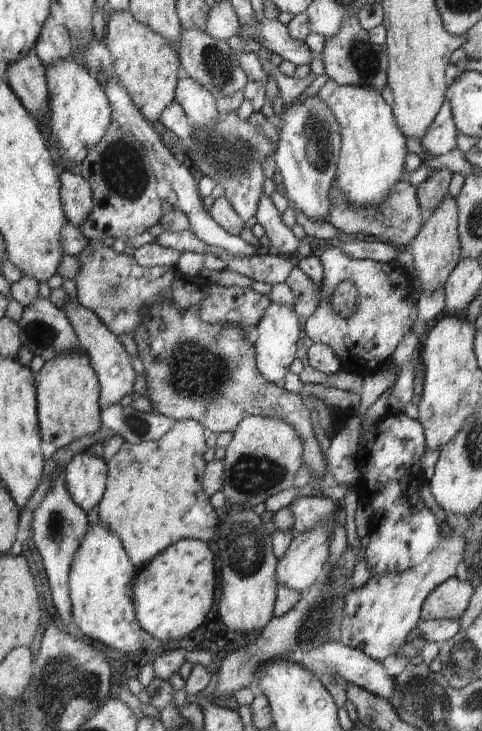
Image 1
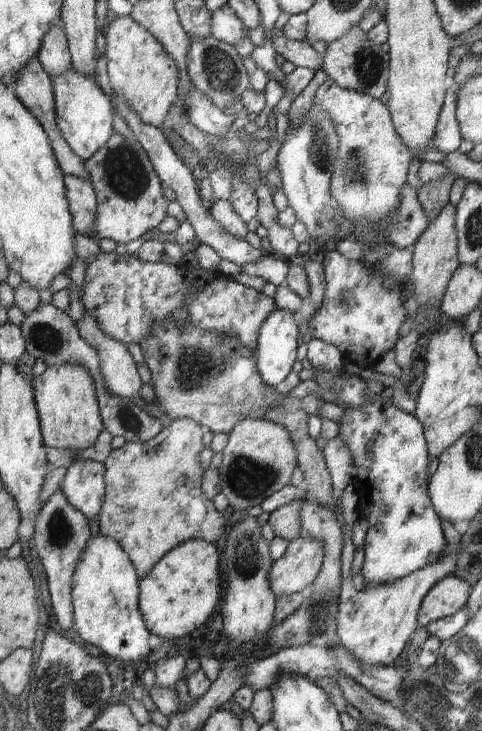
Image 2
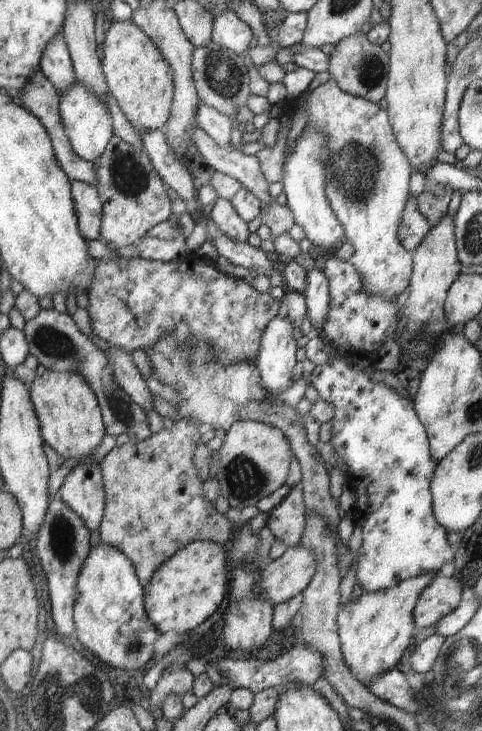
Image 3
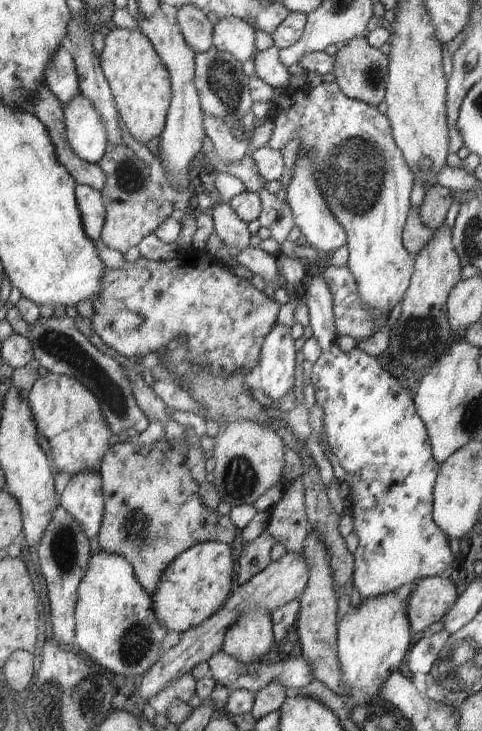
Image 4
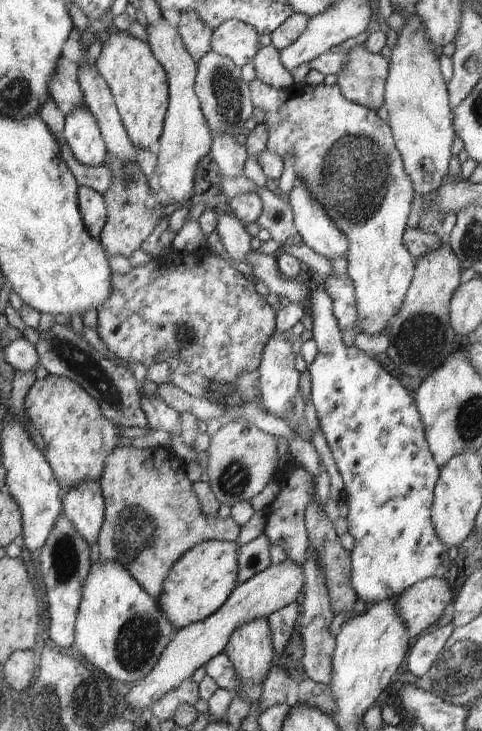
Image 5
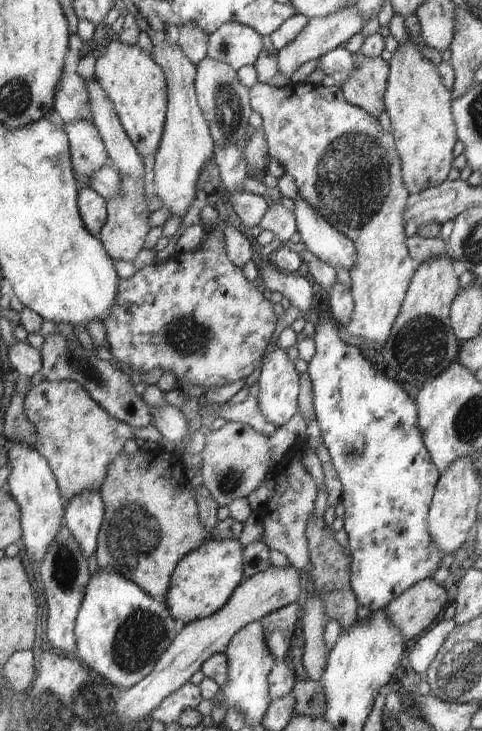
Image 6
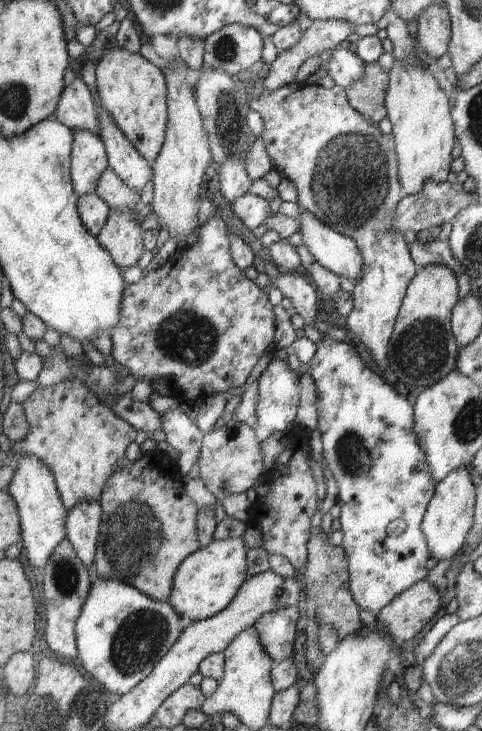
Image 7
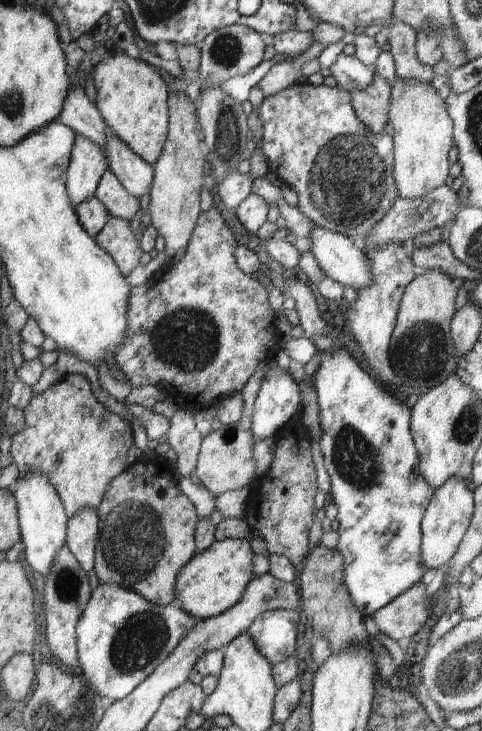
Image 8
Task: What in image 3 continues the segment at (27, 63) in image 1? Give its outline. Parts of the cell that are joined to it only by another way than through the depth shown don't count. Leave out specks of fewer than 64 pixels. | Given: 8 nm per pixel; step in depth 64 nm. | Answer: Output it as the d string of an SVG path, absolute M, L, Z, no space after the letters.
M40 70L34 72L34 74L30 76L28 84L20 90L18 96L20 96L20 100L22 100L22 106L36 116L46 129L62 170L64 170L71 180L78 180L80 182L86 182L86 184L90 184L90 186L95 186L96 167L92 166L90 160L80 158L71 147L70 141L64 132L64 128L62 128L60 112L58 112L60 100L58 100L57 90L50 84L50 80L46 78L46 75Z

